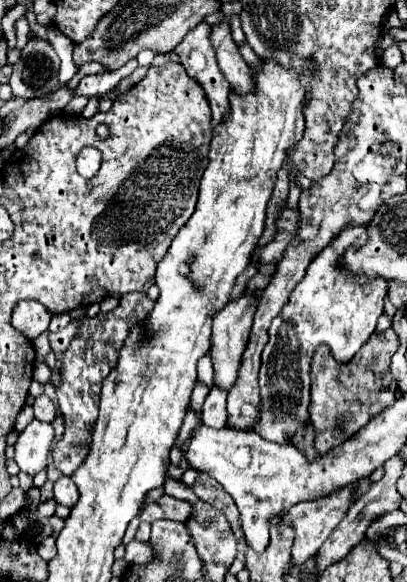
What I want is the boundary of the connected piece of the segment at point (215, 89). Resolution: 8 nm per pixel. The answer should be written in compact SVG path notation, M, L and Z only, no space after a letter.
M202 21L196 29L186 33L182 43L176 47L176 53L180 55L180 63L188 75L204 87L212 109L212 127L218 127L230 113L230 85L216 65L216 55L208 33L210 25Z

